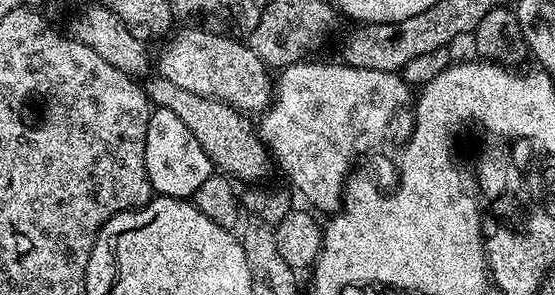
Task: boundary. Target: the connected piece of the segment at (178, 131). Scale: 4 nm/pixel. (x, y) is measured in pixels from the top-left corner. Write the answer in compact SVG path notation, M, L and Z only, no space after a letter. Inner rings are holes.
M154 108L150 113L148 138L146 139L146 169L151 189L157 195L179 198L193 197L194 192L200 190L204 178L212 174L210 156L200 146L200 142L196 142L196 134L192 134L192 130L188 130L188 126L184 126L184 122L180 122L180 118L176 118L176 114L167 108Z

